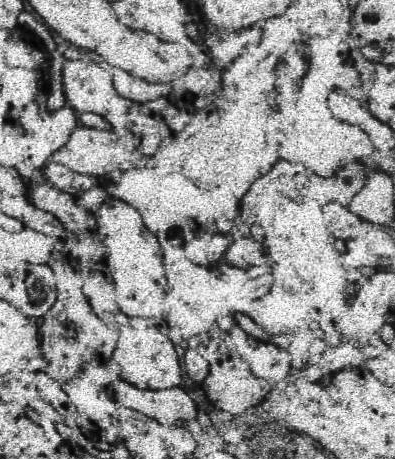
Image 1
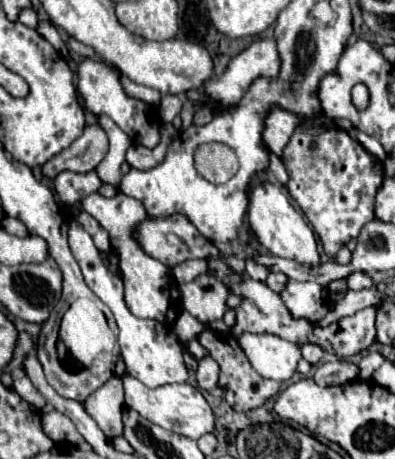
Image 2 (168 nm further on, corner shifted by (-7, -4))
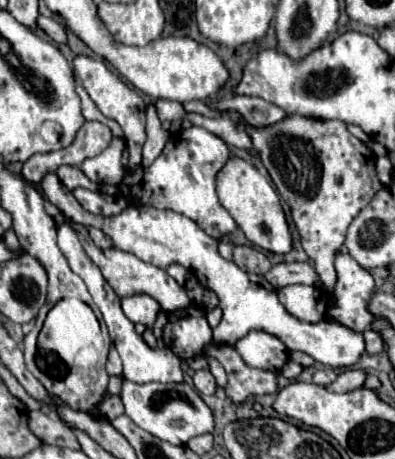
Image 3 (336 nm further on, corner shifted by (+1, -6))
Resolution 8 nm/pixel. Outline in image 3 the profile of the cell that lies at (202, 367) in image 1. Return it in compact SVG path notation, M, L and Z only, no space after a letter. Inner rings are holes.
M200 369L194 373L194 387L202 393L202 395L214 395L216 391L216 381L212 377L212 373L208 369Z

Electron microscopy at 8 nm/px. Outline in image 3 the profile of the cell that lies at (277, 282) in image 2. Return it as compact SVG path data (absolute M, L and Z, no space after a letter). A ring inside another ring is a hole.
M280 263L280 265L274 265L266 273L266 281L274 289L282 289L282 287L294 285L294 283L314 285L316 283L316 271L308 263Z

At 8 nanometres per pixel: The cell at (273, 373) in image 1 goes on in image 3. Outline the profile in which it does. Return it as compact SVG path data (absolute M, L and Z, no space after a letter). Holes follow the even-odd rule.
M250 331L234 347L244 359L244 363L254 369L280 373L280 369L288 361L286 345L264 331Z

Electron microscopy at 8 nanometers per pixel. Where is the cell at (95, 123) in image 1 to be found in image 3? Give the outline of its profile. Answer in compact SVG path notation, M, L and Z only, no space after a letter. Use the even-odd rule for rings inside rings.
M112 137L110 145L98 157L86 159L80 169L94 183L120 185L120 181L124 177L122 153L124 153L124 141L120 137Z

